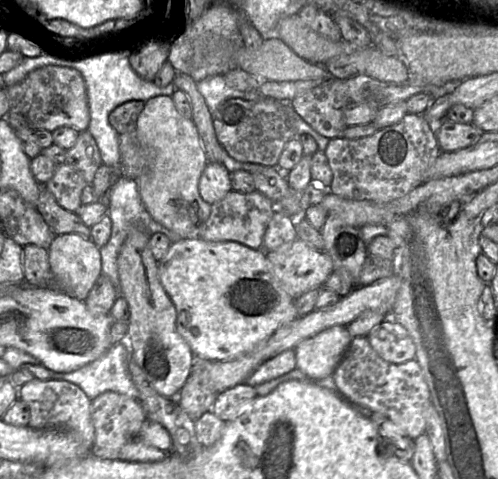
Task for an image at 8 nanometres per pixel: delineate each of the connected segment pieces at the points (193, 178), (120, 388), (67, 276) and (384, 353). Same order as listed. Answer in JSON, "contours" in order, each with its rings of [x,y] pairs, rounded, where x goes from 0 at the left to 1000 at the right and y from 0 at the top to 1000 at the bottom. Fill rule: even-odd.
{"contours":[[[[307,203],[289,213],[275,246],[271,282],[289,324],[287,357],[271,374],[289,432],[313,463],[355,489],[361,499],[402,497],[424,428],[406,415],[398,397],[400,374],[418,334],[388,251],[367,244],[355,232],[345,203]]],[[[253,714],[223,720],[197,749],[133,779],[108,779],[108,793],[155,804],[185,837],[211,818],[277,833],[279,818],[257,772],[261,727]]],[[[157,489],[112,491],[96,518],[96,543],[106,589],[120,603],[157,626],[173,626],[195,582],[207,572],[201,518],[185,501]]],[[[785,664],[749,685],[737,706],[757,739],[783,758],[813,758],[835,745],[835,720],[821,693]]]]}

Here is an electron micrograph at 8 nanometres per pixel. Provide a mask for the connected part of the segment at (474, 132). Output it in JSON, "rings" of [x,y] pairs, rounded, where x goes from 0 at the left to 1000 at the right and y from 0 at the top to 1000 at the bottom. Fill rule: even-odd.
{"rings":[[[892,248],[878,261],[876,290],[888,317],[910,317],[948,303],[966,280],[968,273],[948,257],[914,257]]]}

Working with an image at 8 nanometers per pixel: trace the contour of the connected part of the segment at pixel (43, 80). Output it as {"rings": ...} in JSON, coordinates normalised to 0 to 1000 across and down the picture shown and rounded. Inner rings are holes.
{"rings":[[[94,136],[62,148],[44,169],[10,182],[18,234],[42,238],[68,269],[106,276],[127,263],[175,273],[181,253],[173,177],[163,152],[141,140]]]}

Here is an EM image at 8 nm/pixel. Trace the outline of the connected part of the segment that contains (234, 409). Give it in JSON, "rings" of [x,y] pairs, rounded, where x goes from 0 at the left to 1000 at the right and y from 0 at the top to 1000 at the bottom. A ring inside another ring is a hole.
{"rings":[[[480,802],[440,823],[420,858],[452,881],[468,879],[502,850],[516,827],[512,808]]]}

